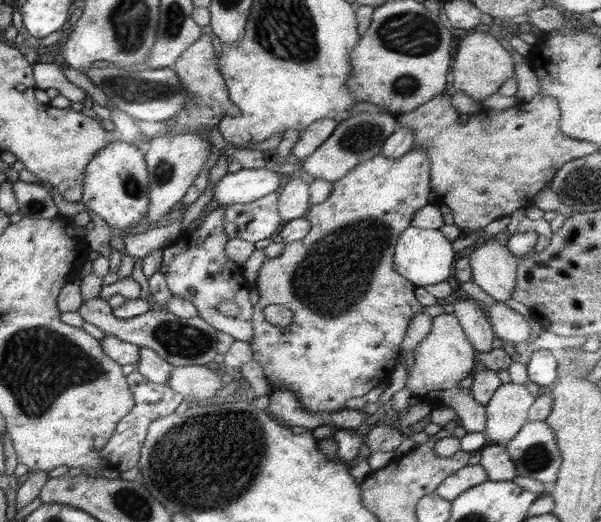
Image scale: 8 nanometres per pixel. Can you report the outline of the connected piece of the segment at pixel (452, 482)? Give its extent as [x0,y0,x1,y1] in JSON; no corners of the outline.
[433,464,486,502]

